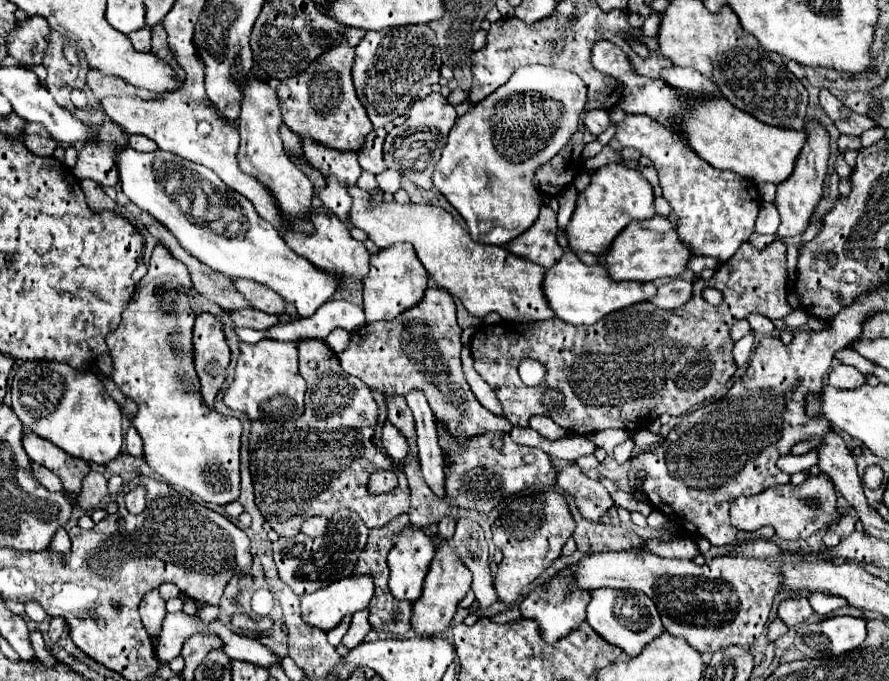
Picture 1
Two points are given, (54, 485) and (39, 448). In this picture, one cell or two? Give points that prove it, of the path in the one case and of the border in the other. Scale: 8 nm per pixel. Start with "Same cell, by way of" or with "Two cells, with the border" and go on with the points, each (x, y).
Two cells, with the border (30, 462), (39, 463), (39, 465), (55, 473), (63, 484), (64, 490)

